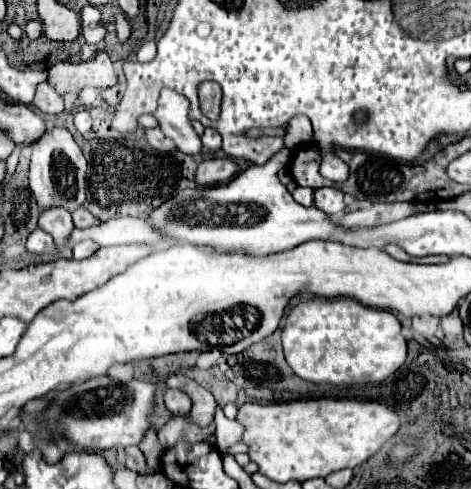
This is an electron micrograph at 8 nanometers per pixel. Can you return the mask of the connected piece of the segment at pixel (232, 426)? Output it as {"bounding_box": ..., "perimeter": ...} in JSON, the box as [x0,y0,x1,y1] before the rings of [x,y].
{"bounding_box":[214,407,244,449],"perimeter":[[[220,407],[216,409],[214,423],[216,423],[216,447],[218,449],[228,449],[228,447],[232,447],[232,445],[236,445],[236,443],[242,441],[244,425],[238,423],[238,421],[226,419]]]}

